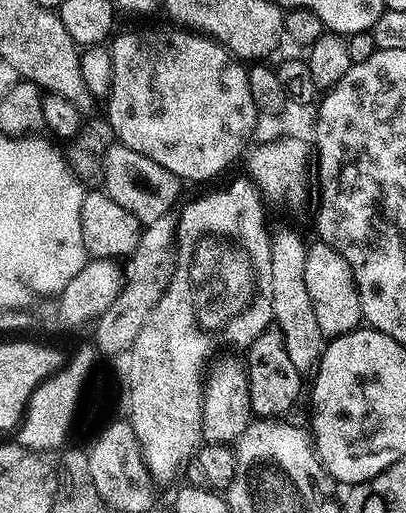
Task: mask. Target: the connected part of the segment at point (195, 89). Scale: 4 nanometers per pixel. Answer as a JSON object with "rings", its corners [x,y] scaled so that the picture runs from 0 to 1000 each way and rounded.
{"rings":[[[443,51],[414,53],[424,55],[305,62],[273,80],[276,177],[261,189],[266,242],[293,279],[340,292],[340,300],[360,300],[389,324],[409,324],[446,355],[522,351],[591,302],[591,310],[603,302],[611,271],[631,250],[635,220],[616,183],[611,133],[530,78]]]}

